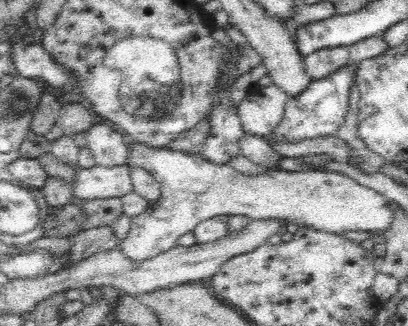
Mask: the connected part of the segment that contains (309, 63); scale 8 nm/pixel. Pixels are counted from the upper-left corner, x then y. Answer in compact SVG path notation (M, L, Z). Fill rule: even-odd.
M327 46L327 49L319 49L303 59L307 73L312 80L327 77L330 73L351 63L347 46Z

